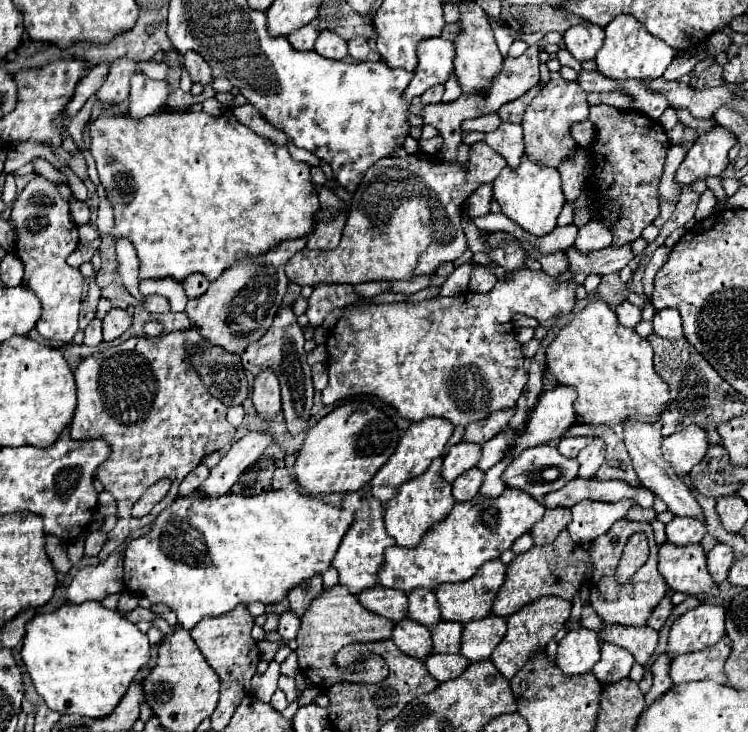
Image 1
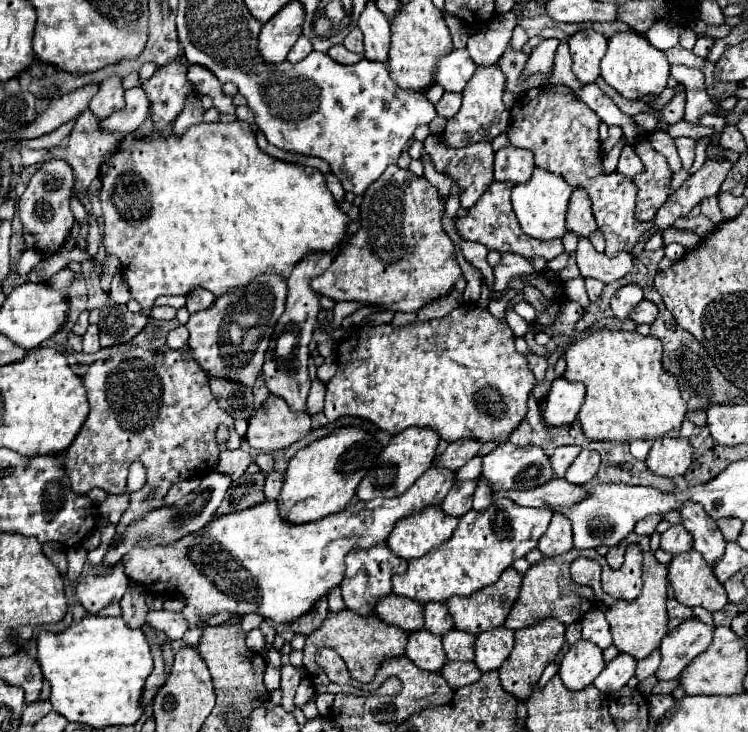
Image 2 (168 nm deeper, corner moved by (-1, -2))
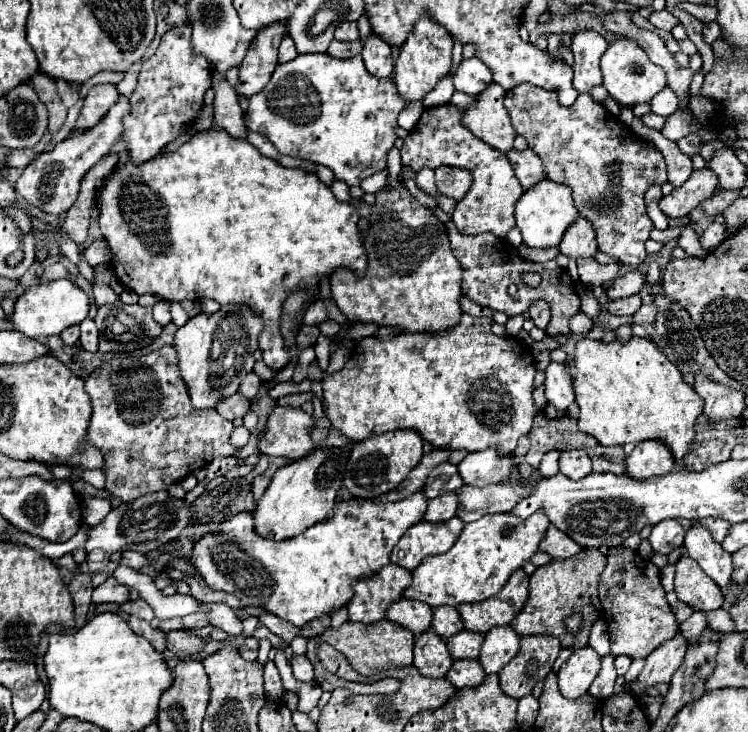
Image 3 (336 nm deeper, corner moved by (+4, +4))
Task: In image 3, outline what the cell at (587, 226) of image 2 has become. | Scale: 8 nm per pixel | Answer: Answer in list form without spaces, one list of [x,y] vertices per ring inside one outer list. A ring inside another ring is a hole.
[[[578,215],[578,221],[570,225],[570,229],[566,229],[558,247],[560,253],[568,257],[594,257],[598,251],[594,227],[586,221],[586,217]]]

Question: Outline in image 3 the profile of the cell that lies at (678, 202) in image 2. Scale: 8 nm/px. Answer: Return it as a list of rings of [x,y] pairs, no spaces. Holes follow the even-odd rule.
[[[694,169],[690,179],[682,187],[676,187],[670,195],[660,199],[660,209],[668,217],[684,217],[706,197],[710,197],[716,191],[716,187],[718,177],[714,177],[712,169]]]

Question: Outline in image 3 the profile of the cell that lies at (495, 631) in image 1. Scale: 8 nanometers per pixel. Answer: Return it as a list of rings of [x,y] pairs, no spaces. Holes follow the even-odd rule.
[[[504,625],[492,629],[490,633],[484,635],[482,653],[478,661],[486,669],[486,673],[498,673],[518,653],[518,647],[520,647],[520,637],[512,631],[512,627]]]

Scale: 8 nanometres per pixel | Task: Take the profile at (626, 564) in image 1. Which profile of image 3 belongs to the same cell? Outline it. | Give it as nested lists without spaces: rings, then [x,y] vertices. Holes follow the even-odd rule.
[[[584,549],[580,555],[568,559],[554,559],[548,565],[538,567],[530,575],[530,597],[522,607],[522,613],[514,617],[510,627],[518,635],[534,635],[534,633],[550,633],[556,635],[562,647],[586,647],[590,625],[602,617],[602,607],[598,601],[598,577],[606,567],[606,557],[598,549]],[[580,613],[584,619],[582,629],[574,635],[564,627],[564,619]]]

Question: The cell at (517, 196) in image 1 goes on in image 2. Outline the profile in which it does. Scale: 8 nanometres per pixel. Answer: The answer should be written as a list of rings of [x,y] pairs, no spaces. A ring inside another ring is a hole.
[[[539,167],[533,171],[531,181],[515,185],[511,191],[511,199],[513,199],[513,209],[515,209],[515,215],[519,219],[523,233],[533,239],[539,239],[539,241],[563,239],[565,213],[567,213],[571,193],[573,193],[573,189],[569,187],[569,183],[563,177],[549,173],[549,171],[543,171]]]

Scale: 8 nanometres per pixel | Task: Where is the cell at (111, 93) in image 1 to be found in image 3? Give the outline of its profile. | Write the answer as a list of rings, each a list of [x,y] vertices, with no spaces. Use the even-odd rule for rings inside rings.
[[[94,85],[84,99],[84,107],[76,121],[76,129],[90,129],[92,125],[96,125],[116,101],[118,101],[116,85]]]

